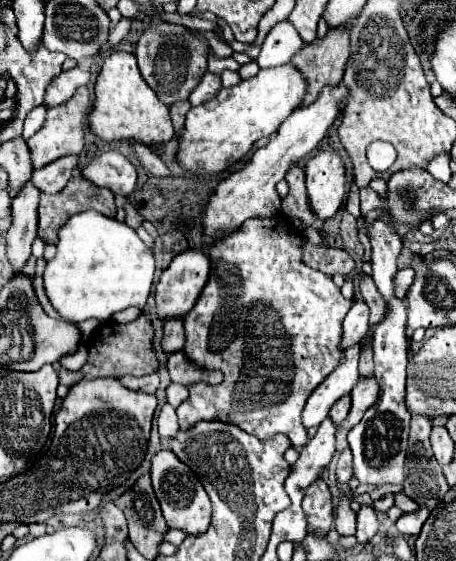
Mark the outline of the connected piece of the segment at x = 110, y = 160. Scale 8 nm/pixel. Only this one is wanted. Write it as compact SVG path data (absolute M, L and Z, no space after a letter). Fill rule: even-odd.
M105 152L93 158L83 170L81 176L93 182L95 186L109 188L113 194L129 196L135 190L137 172L135 166L119 152Z

